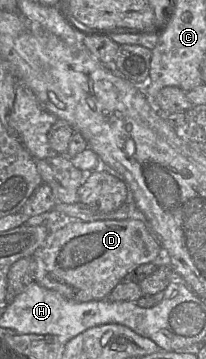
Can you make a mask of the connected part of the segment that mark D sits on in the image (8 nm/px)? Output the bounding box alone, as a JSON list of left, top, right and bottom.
[32,218,162,302]

